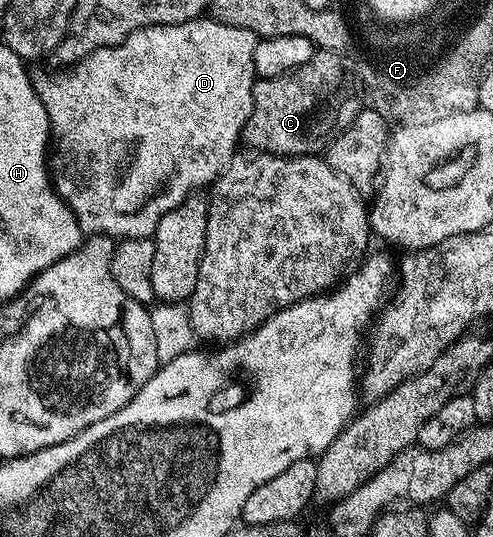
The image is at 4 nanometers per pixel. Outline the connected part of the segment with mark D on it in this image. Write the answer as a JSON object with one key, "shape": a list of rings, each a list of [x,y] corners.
{"shape":[[[203,16],[188,20],[184,24],[140,28],[132,32],[132,36],[128,36],[120,45],[100,48],[79,60],[75,66],[65,72],[54,72],[58,73],[54,75],[42,74],[39,78],[37,75],[33,79],[34,90],[40,96],[50,121],[52,139],[52,153],[48,158],[50,181],[54,183],[54,190],[76,216],[83,235],[109,234],[115,240],[151,237],[162,217],[172,212],[172,208],[180,205],[189,194],[201,191],[217,182],[239,149],[242,129],[245,128],[248,116],[252,112],[254,103],[252,92],[256,81],[254,57],[258,40],[258,35],[248,32],[248,28],[232,28],[223,22],[214,21],[209,16]]]}

